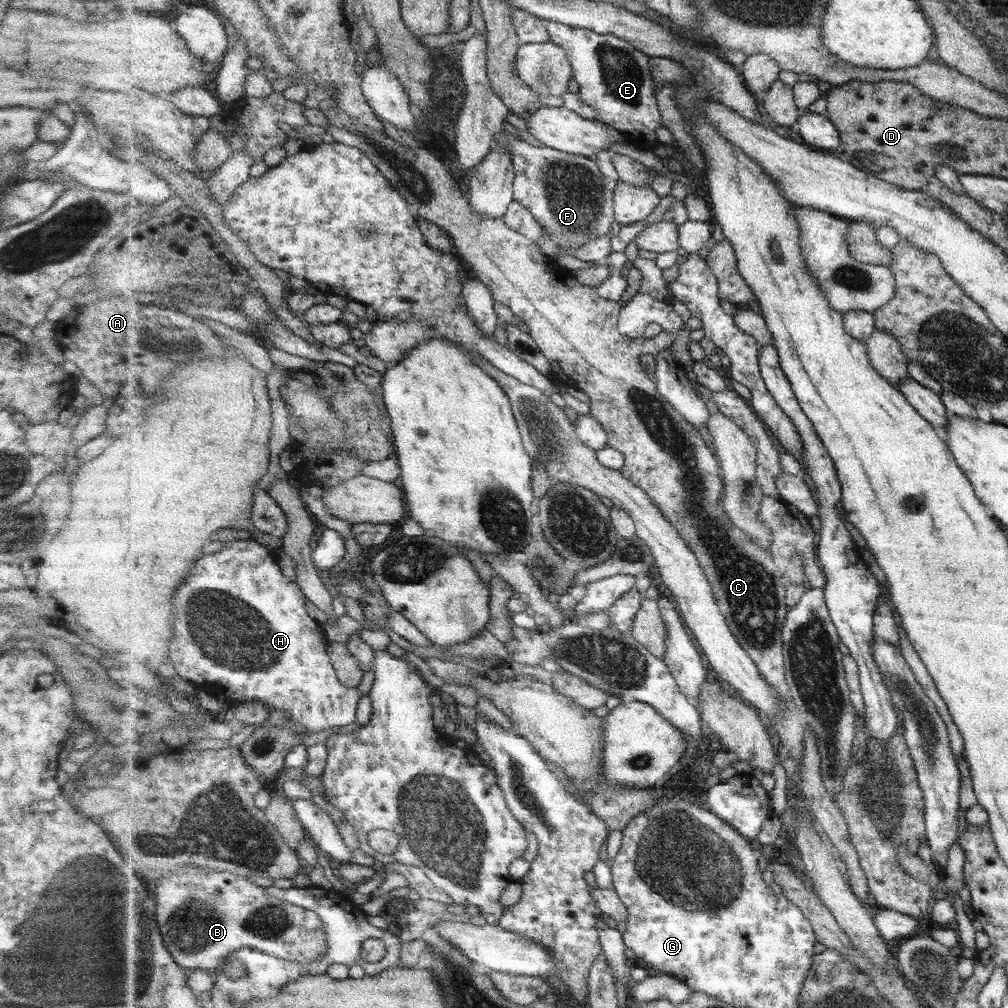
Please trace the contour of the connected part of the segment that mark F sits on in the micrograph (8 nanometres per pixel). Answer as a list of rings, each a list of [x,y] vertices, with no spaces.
[[[506,131],[495,133],[496,144],[505,144],[515,162],[514,197],[541,222],[550,239],[561,250],[581,248],[595,238],[611,235],[614,212],[614,188],[597,168],[595,158],[561,152],[545,145],[533,146]]]

